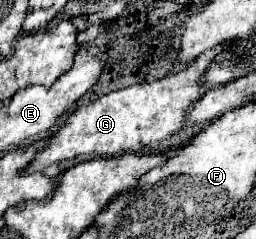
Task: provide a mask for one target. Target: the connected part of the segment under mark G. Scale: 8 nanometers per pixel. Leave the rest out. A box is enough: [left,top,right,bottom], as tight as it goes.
[28,52,210,172]

